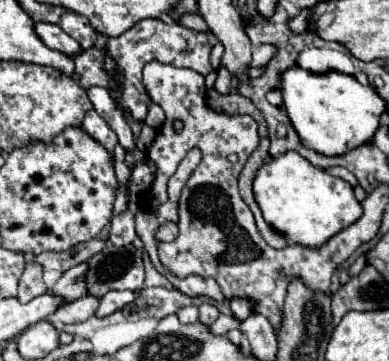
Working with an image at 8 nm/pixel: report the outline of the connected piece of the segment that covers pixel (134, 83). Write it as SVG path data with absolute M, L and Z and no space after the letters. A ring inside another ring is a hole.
M143 19L143 21L135 23L129 31L125 31L121 37L109 39L105 49L107 49L109 57L117 63L113 79L115 79L117 87L121 89L121 103L127 109L127 113L135 121L143 121L147 115L149 95L143 89L141 71L149 61L167 63L173 67L189 67L201 75L207 75L213 71L213 67L209 63L209 55L211 55L211 49L217 41L219 39L209 29L207 31L193 31L193 29L187 29L179 23L163 23L161 19Z

